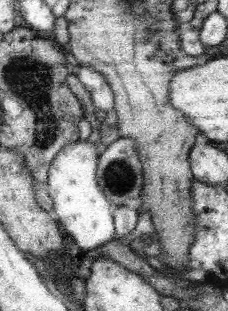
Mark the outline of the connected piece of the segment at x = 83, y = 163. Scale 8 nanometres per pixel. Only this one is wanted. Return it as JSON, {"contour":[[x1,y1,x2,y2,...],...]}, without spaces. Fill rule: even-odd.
{"contour":[[77,139,74,143,68,144,58,152,50,167,49,179,45,183,45,187,53,199,54,214,58,216,59,222,63,228,67,230,67,234,71,235,75,244,81,250,93,250,103,246,106,242,116,238,116,226,114,224,114,215,112,202,105,196,102,188,97,180,98,164,100,153,107,146,100,144,95,146,88,139]]}

